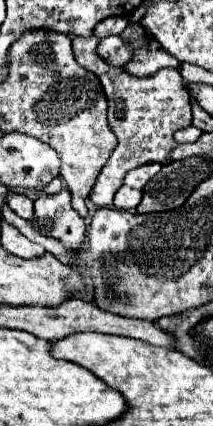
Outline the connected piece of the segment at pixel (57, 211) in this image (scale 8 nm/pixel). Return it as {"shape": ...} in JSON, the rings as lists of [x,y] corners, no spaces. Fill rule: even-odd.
{"shape":[[[64,189],[58,195],[46,195],[34,201],[34,217],[30,225],[46,237],[58,239],[68,251],[78,251],[86,237],[86,221],[72,209],[70,191]],[[40,219],[52,223],[50,227],[40,227]]]}

